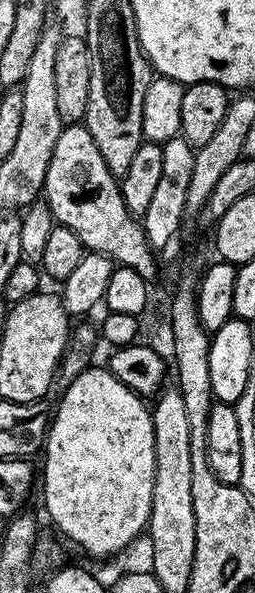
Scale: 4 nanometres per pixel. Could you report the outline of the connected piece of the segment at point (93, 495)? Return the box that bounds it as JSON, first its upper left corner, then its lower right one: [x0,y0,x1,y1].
[43,366,156,555]

